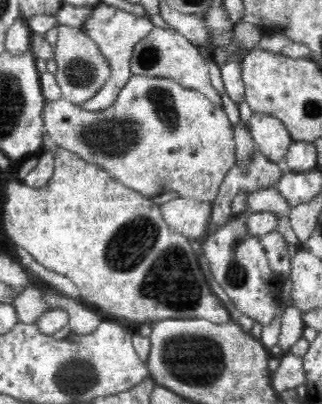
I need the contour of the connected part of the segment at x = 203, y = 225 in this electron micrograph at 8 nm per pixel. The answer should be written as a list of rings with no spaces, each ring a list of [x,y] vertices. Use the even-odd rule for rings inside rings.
[[[177,197],[159,205],[166,224],[188,239],[201,240],[210,230],[213,209],[210,201],[195,201]]]

